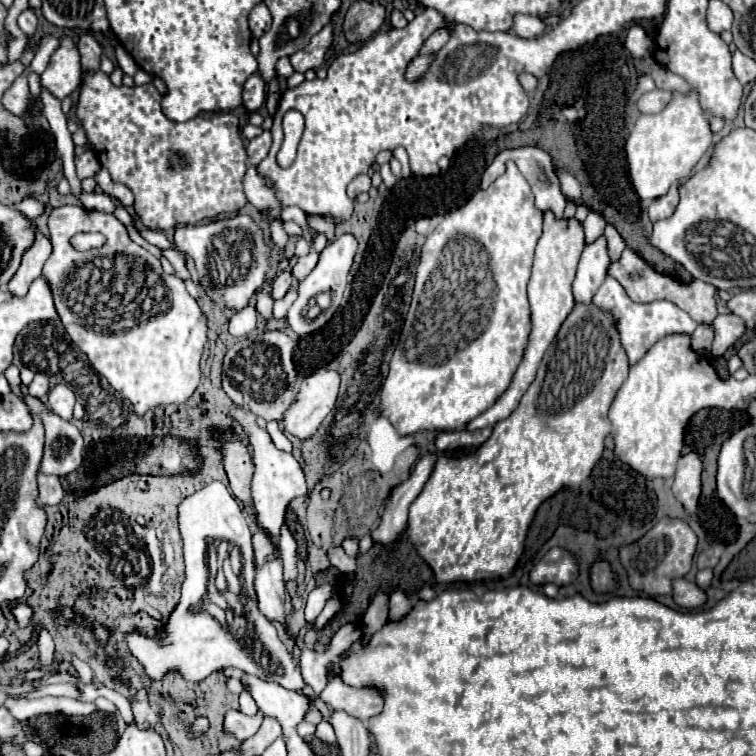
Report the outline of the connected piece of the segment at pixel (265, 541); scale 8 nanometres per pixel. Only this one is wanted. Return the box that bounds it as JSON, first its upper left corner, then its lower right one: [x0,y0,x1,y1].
[254,530,274,566]

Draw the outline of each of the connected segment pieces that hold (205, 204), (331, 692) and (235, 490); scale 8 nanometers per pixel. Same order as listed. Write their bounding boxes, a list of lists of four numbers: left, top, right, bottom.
[[76,72,246,230],[322,678,384,722],[224,432,254,506]]

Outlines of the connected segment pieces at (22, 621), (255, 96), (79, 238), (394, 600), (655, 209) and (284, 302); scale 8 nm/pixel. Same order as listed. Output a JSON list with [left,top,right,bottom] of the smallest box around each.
[[12,604,32,626],[242,72,264,114],[72,234,104,250],[390,590,414,622],[650,184,680,222],[273,285,297,318]]

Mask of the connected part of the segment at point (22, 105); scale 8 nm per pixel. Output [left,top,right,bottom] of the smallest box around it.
[2,76,32,116]

